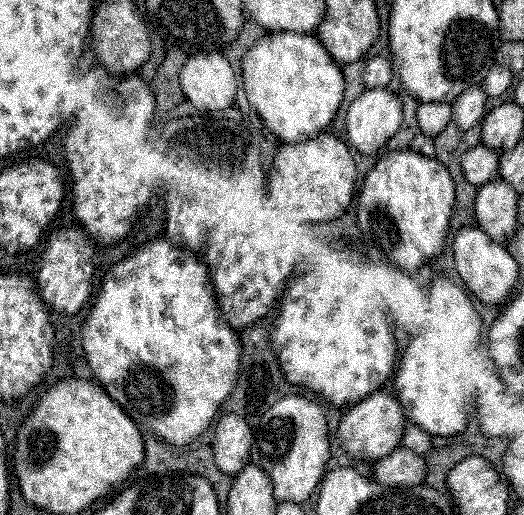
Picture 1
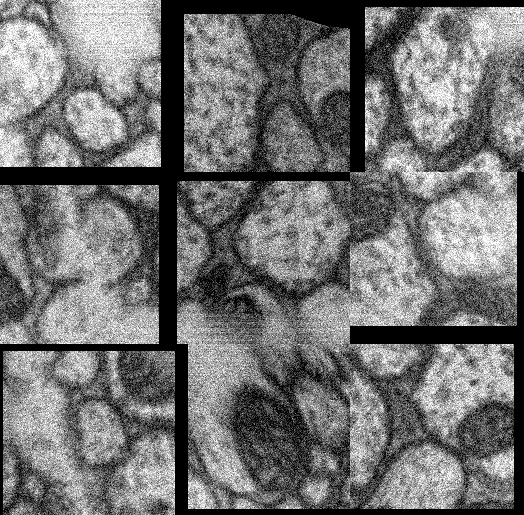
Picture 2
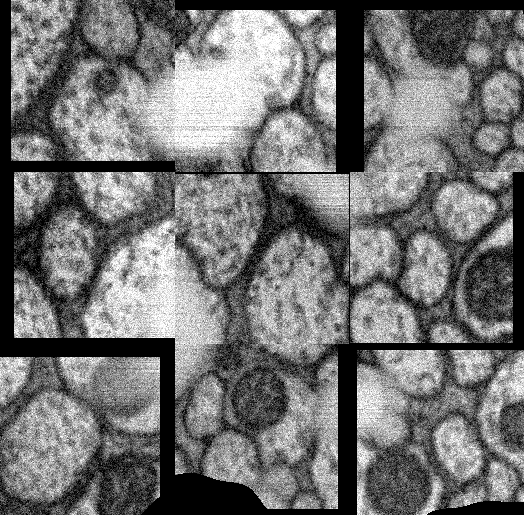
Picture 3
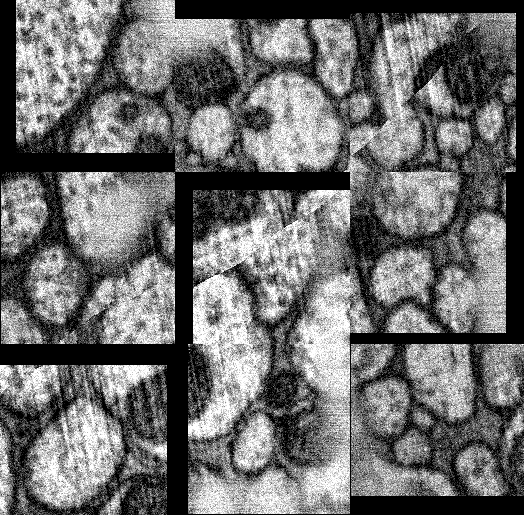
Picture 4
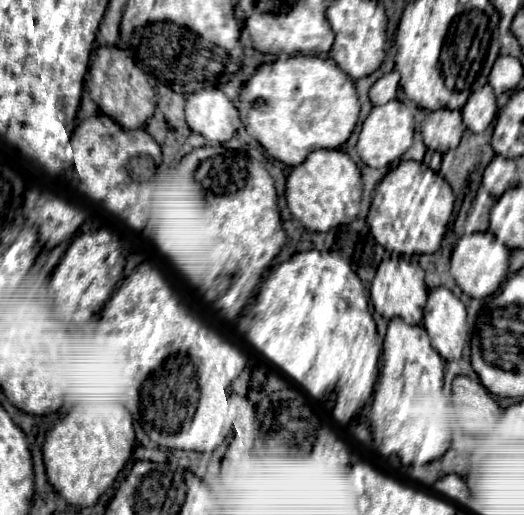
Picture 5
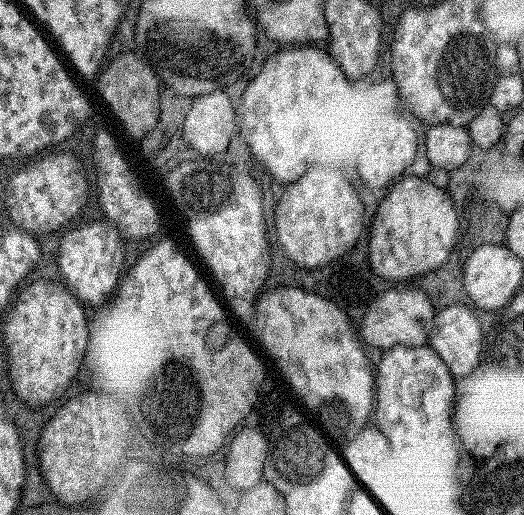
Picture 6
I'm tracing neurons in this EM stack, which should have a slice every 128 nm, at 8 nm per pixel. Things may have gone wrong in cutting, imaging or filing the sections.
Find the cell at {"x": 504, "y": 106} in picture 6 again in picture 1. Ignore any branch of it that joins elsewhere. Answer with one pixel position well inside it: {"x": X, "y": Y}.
{"x": 498, "y": 82}

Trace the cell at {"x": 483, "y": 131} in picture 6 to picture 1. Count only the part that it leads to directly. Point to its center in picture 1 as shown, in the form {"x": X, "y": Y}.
{"x": 470, "y": 107}

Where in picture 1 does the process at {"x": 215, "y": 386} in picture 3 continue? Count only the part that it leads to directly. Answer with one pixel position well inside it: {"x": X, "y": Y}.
{"x": 232, "y": 444}

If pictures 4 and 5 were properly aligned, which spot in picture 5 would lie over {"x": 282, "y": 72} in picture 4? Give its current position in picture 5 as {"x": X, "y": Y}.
{"x": 288, "y": 60}

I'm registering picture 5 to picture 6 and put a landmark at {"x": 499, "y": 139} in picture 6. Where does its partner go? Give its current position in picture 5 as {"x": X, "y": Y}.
{"x": 496, "y": 122}

